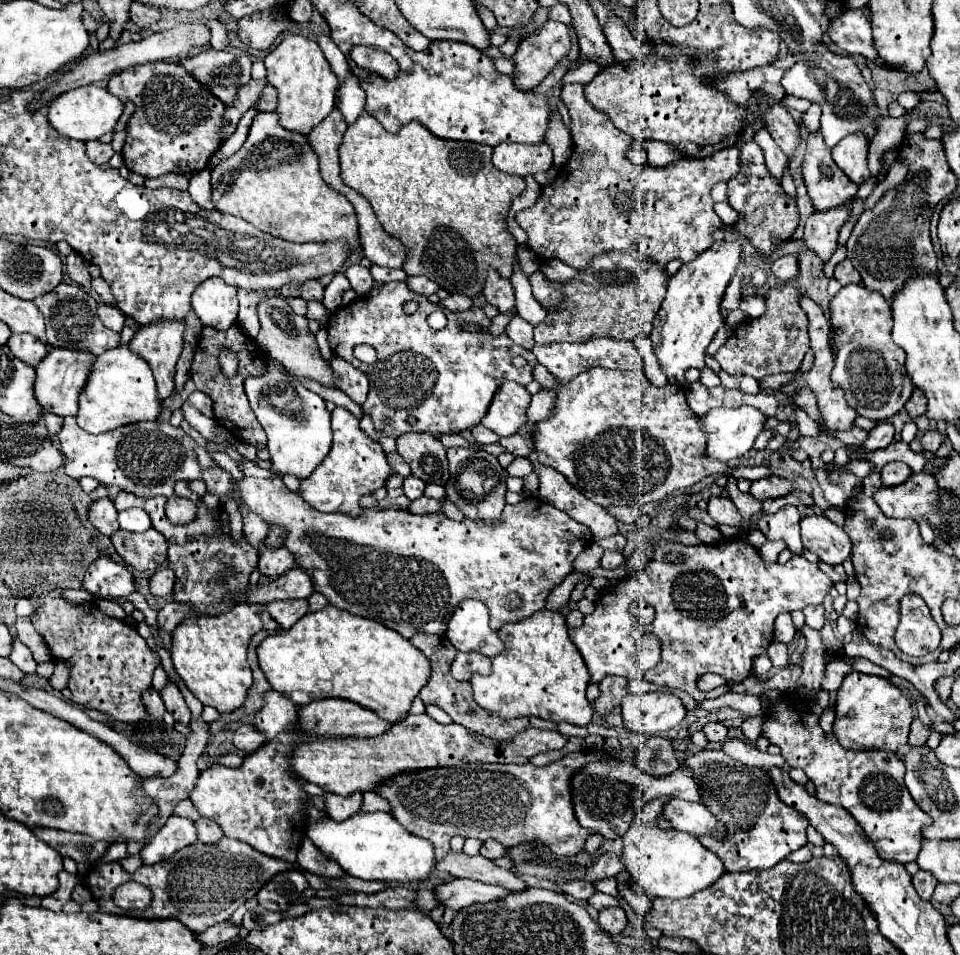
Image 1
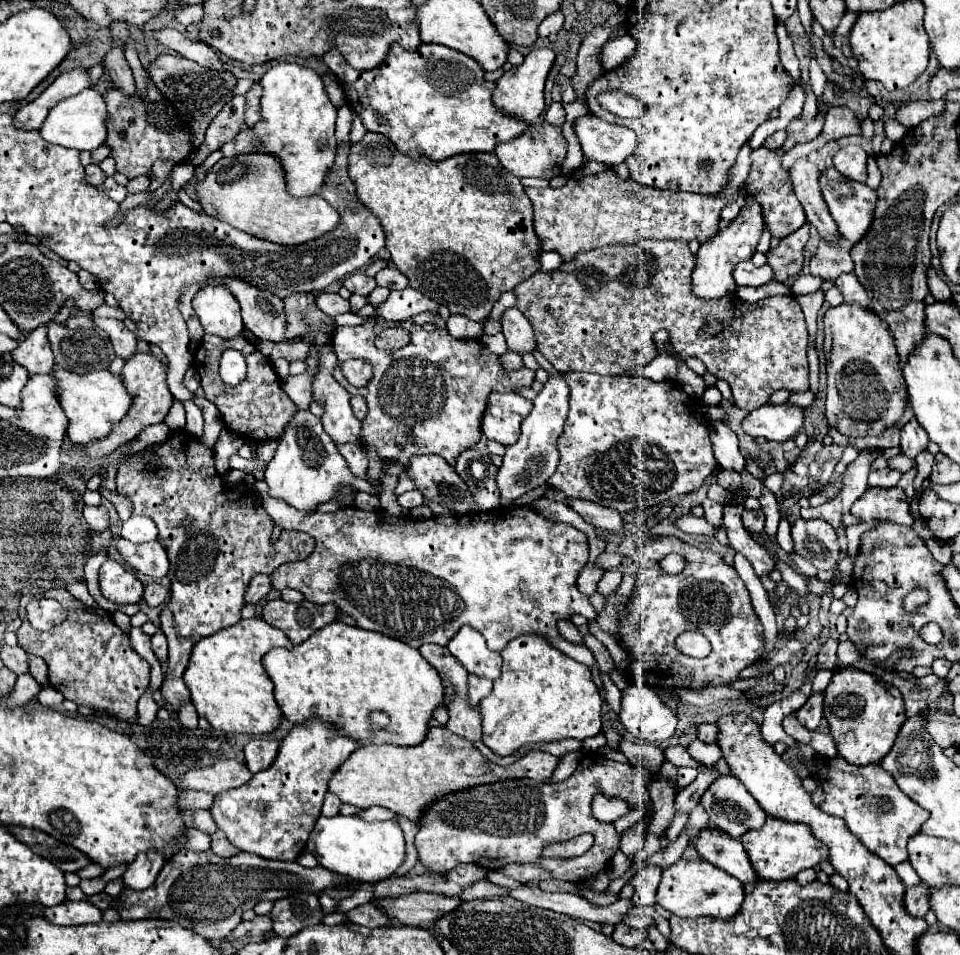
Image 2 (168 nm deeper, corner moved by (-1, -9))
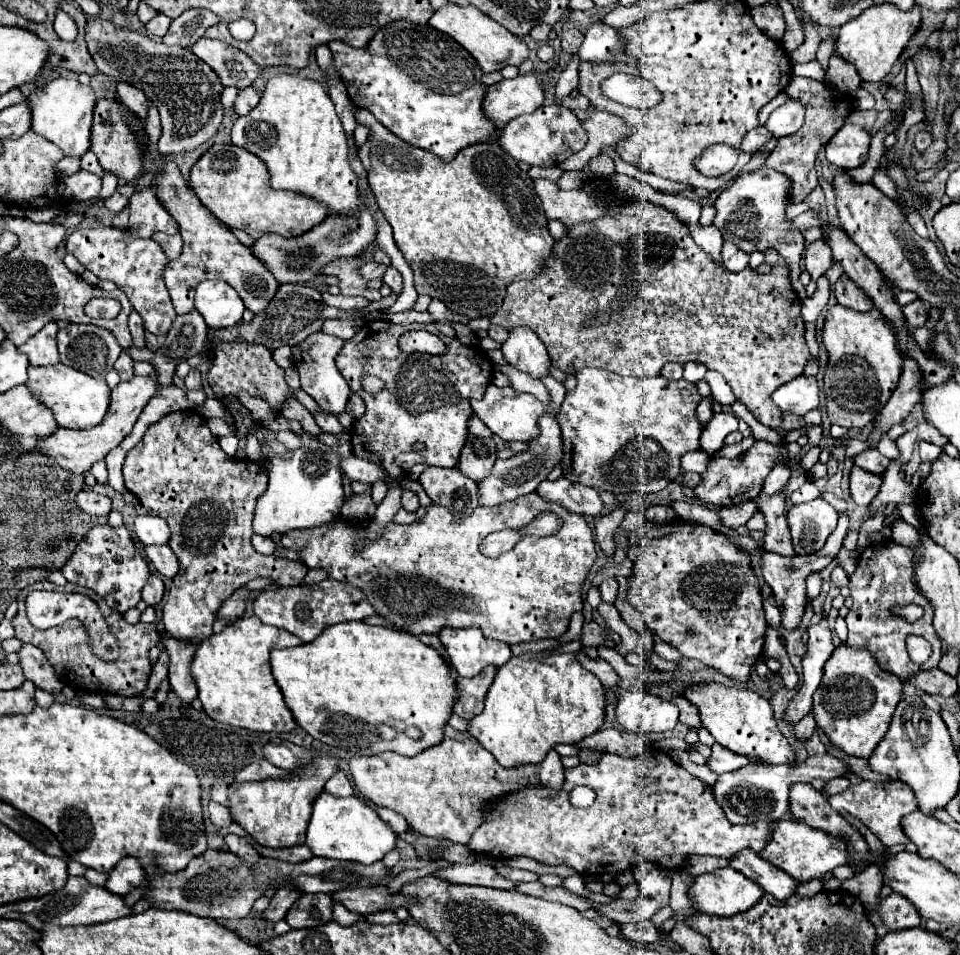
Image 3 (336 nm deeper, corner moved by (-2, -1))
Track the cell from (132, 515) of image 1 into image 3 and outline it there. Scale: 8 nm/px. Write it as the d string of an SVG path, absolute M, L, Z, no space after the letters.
M137 515L133 523L133 533L145 545L163 545L169 541L169 527L157 515Z

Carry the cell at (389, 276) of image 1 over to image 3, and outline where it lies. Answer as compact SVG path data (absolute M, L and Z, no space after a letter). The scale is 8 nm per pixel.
M389 267L383 275L383 283L387 283L395 293L401 293L401 287L403 287L403 281L401 281L401 273L395 269L395 267Z

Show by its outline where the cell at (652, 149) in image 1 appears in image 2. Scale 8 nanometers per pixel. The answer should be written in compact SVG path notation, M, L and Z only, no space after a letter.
M590 113L574 121L574 133L582 145L586 161L598 161L610 167L626 161L638 147L632 129L608 123Z

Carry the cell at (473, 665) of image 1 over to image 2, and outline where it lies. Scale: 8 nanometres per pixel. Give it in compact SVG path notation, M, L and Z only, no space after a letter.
M468 677L468 697L470 697L470 705L476 707L484 697L488 697L492 689L492 681L484 679L484 677Z

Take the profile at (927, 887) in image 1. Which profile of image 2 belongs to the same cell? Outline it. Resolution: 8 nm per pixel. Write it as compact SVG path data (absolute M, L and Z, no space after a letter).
M920 883L916 887L906 887L904 891L904 909L912 915L912 917L924 917L928 913L928 905L926 905L926 887Z

